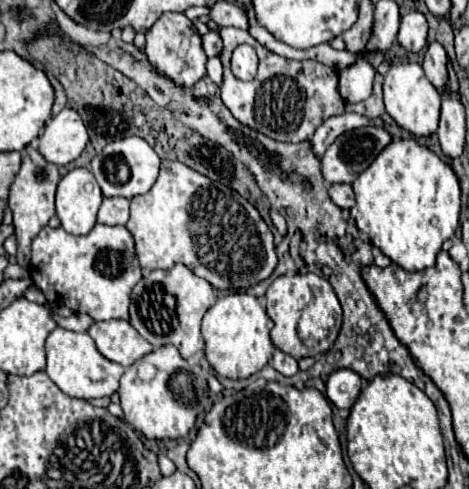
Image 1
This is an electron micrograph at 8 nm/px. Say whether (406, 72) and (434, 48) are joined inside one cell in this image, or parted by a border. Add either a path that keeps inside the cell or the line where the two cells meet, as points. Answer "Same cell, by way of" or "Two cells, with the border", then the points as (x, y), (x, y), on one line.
Two cells, with the border (422, 65), (425, 77), (442, 94)

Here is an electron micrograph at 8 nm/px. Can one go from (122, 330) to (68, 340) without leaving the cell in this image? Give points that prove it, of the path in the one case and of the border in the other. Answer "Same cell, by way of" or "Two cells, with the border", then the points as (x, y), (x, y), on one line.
Two cells, with the border (87, 332), (92, 337), (96, 348), (103, 357), (126, 368)

